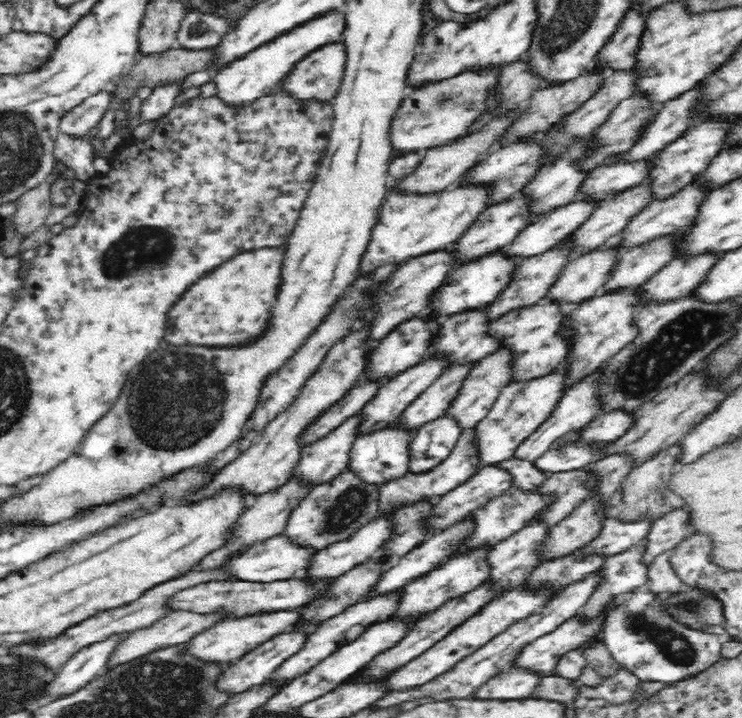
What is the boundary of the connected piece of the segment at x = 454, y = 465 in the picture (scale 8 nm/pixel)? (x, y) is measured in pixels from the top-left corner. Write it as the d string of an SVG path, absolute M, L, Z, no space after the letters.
M463 429L458 437L456 446L452 452L440 464L423 473L407 472L404 476L387 480L384 484L379 485L377 498L377 516L389 517L391 513L402 507L412 505L414 502L431 502L444 496L459 484L466 482L476 473L475 464L477 455L473 445L473 429Z

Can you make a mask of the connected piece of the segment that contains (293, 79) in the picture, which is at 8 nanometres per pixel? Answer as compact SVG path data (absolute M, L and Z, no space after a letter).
M338 41L337 43L325 44L296 62L286 77L281 80L281 84L276 87L276 90L282 91L296 100L302 100L304 103L310 100L314 102L331 101L340 88L345 68L346 50L344 43Z

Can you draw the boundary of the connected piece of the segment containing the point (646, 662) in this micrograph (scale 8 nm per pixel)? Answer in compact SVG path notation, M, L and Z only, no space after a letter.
M632 591L620 594L615 600L606 606L602 612L601 629L598 632L598 640L606 647L613 659L620 667L630 670L642 681L662 681L674 683L686 678L695 677L704 672L711 664L720 660L720 640L718 634L710 630L692 628L686 623L670 615L665 608L666 596L652 592Z

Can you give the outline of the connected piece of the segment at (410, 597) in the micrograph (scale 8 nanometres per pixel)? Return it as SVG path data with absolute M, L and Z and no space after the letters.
M479 549L469 551L466 554L458 554L447 559L439 567L424 575L419 576L416 580L409 582L399 590L400 602L387 618L388 621L395 620L403 624L413 625L421 617L425 617L432 611L435 611L448 600L458 598L472 592L487 580L487 572L490 567L486 565L485 554L490 549Z

